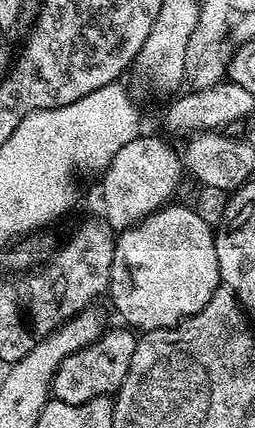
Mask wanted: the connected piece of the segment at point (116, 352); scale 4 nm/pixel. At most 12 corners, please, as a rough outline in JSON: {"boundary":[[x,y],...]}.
{"boundary":[[105,329],[66,356],[51,397],[62,404],[115,395],[137,335]]}

